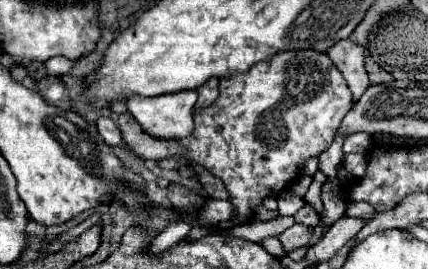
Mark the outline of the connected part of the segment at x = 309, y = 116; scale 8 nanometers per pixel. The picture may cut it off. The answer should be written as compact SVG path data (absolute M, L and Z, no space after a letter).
M300 50L300 54L280 52L272 60L254 64L246 76L220 80L218 100L210 108L194 114L194 132L186 140L180 140L180 144L186 146L188 160L204 166L224 182L230 192L230 202L238 212L234 222L242 224L254 214L254 208L260 206L266 196L278 196L282 190L290 188L308 158L318 156L332 144L334 134L350 108L350 90L328 54L314 50Z

